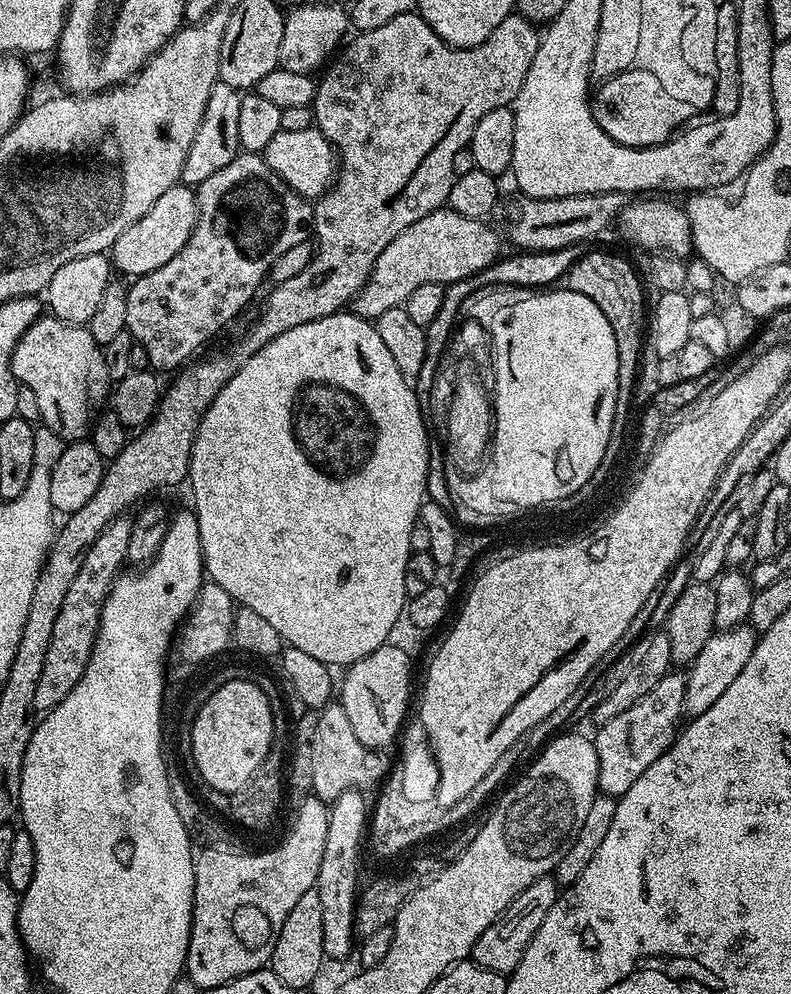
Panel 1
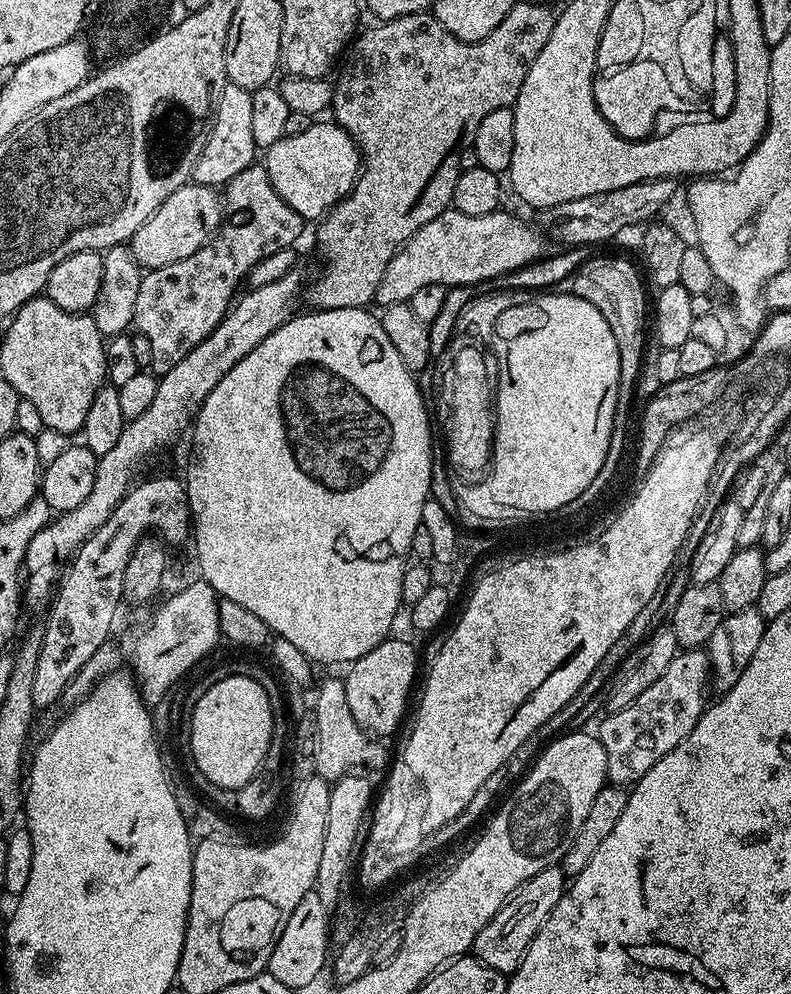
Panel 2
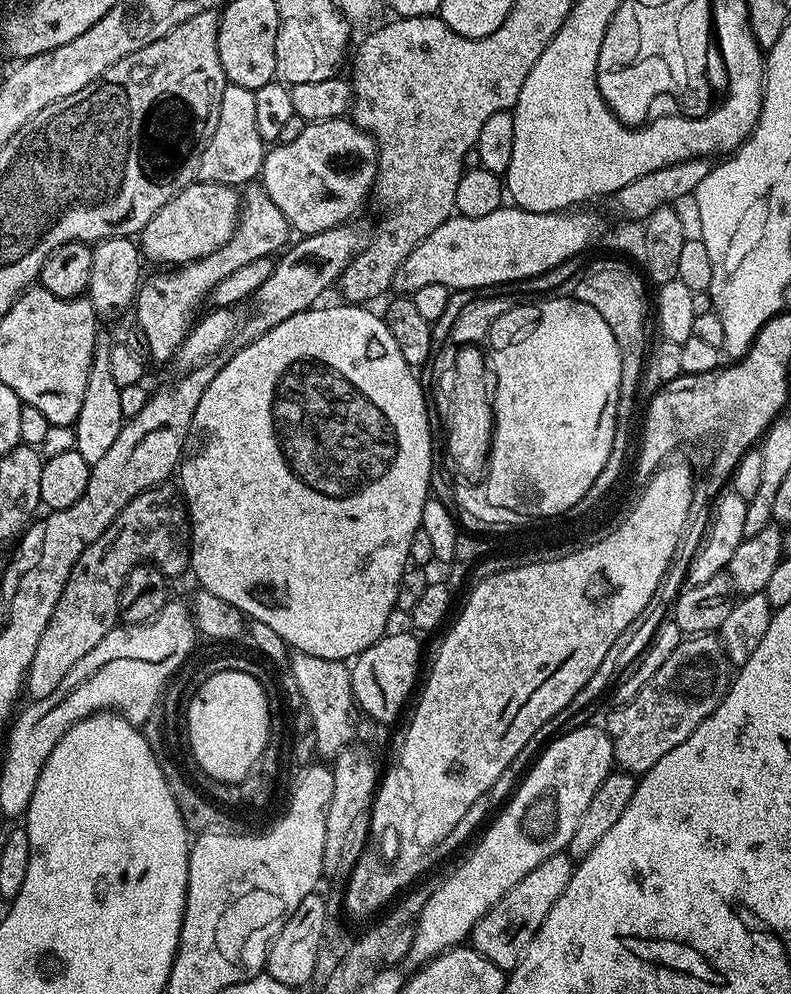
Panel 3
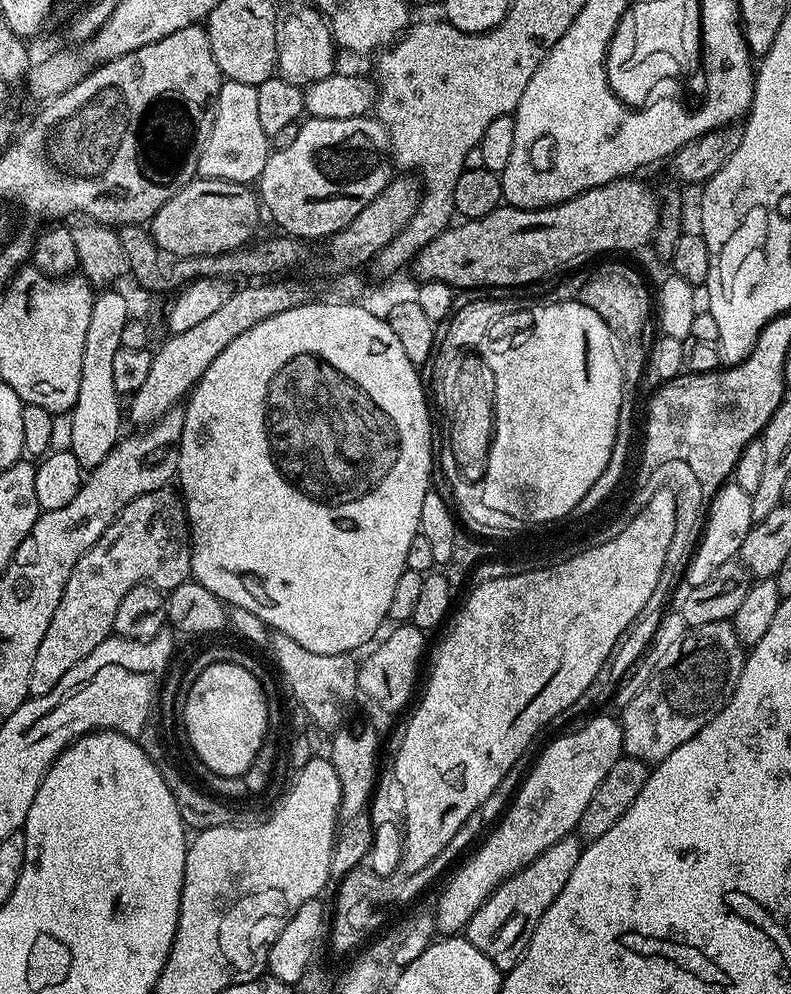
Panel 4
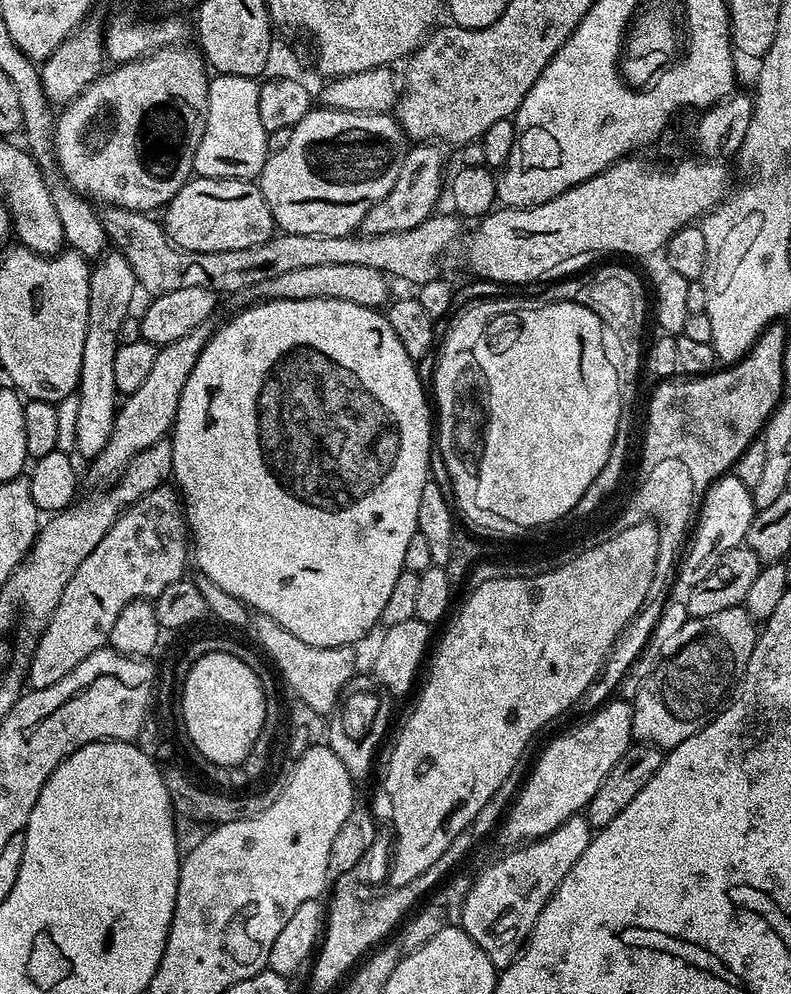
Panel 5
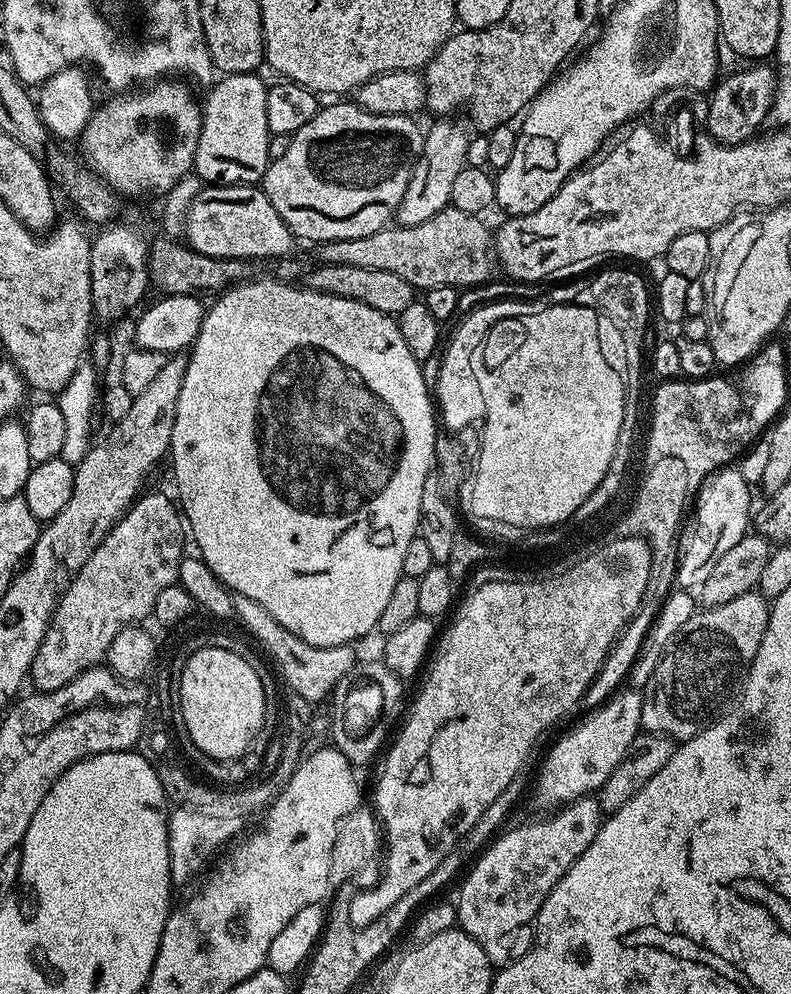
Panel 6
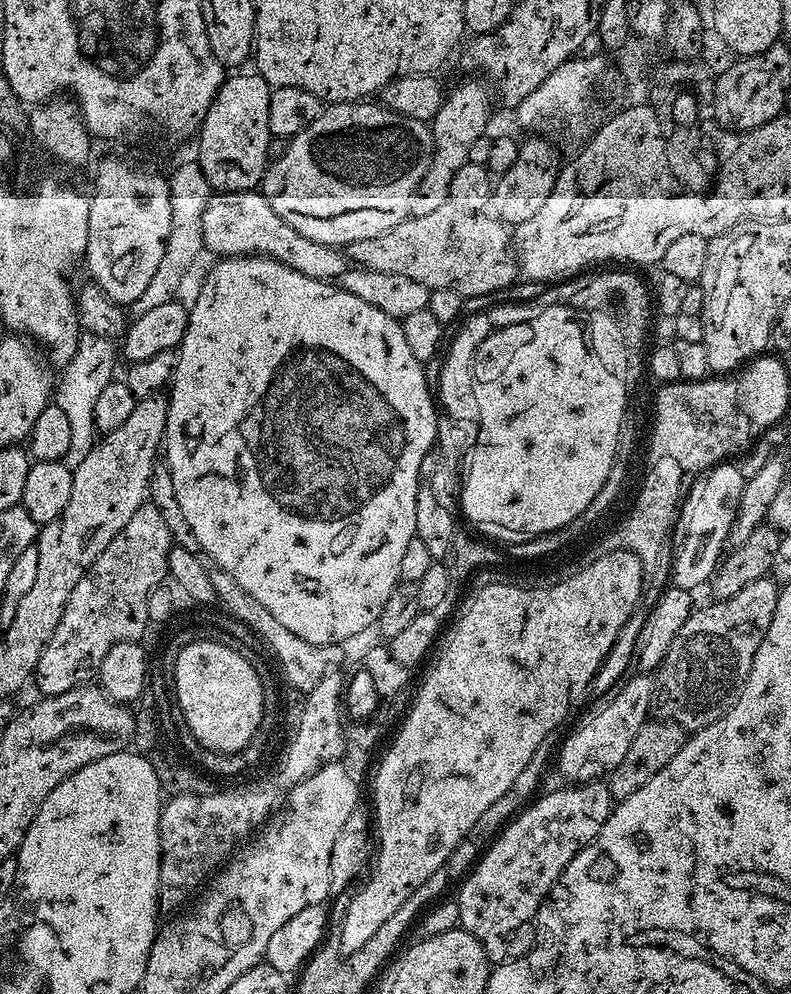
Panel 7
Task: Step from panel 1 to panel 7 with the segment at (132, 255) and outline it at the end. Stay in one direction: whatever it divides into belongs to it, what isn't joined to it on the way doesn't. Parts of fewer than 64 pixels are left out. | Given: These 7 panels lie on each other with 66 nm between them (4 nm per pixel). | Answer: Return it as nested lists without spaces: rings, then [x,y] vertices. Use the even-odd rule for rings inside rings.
[[[260,190],[213,195],[206,214],[202,214],[202,238],[205,249],[209,253],[212,251],[213,257],[268,256],[315,280],[339,281],[350,266],[347,255],[337,245],[314,242],[306,238],[306,234],[298,234],[290,222],[278,218],[278,214],[274,214],[274,206],[270,206]]]

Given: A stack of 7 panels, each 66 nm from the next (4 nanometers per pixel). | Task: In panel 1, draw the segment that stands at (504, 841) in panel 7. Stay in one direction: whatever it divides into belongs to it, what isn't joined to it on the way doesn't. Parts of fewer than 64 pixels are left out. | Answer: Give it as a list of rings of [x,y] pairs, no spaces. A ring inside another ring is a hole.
[[[551,875],[538,878],[526,886],[526,890],[522,890],[522,894],[518,894],[518,898],[506,906],[498,919],[482,930],[478,942],[474,942],[472,947],[471,963],[491,972],[511,974],[518,962],[522,962],[522,954],[526,954],[526,946],[530,946],[534,934],[538,934],[538,926],[546,922],[546,914],[550,914],[550,906],[554,906],[557,895],[558,885]]]

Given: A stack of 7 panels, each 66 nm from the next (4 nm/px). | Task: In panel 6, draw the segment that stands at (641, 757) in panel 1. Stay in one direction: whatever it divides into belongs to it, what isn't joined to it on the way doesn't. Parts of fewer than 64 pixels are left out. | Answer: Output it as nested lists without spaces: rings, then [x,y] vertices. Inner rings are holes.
[[[753,590],[746,594],[738,594],[734,602],[722,602],[722,606],[713,608],[701,607],[678,630],[675,640],[664,651],[664,656],[658,662],[654,674],[650,674],[647,684],[642,689],[641,729],[654,732],[657,736],[670,736],[673,741],[683,742],[691,736],[696,736],[709,724],[716,723],[721,715],[724,703],[732,696],[732,691],[743,685],[748,668],[754,662],[754,654],[758,654],[758,646],[762,646],[762,638],[768,625],[769,601]]]

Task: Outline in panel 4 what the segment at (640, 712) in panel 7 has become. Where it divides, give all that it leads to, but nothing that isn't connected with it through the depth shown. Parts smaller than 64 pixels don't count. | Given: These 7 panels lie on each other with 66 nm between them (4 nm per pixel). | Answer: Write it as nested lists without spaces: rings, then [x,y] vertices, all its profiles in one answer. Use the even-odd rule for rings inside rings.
[[[615,715],[595,716],[585,719],[581,723],[585,724],[577,732],[568,732],[565,736],[558,737],[537,758],[536,765],[533,768],[531,765],[530,771],[523,777],[520,787],[516,790],[516,795],[512,797],[506,811],[499,817],[498,823],[483,837],[484,845],[482,845],[482,840],[479,847],[455,869],[457,872],[449,878],[448,885],[445,886],[444,893],[440,896],[440,901],[437,902],[436,908],[434,907],[435,924],[441,933],[463,933],[467,929],[470,918],[474,916],[474,910],[478,910],[478,906],[482,906],[482,902],[486,902],[486,898],[490,898],[492,891],[503,880],[510,878],[518,870],[522,870],[534,858],[538,858],[538,854],[550,850],[550,846],[554,846],[554,842],[558,842],[563,836],[571,836],[575,833],[576,824],[582,818],[582,810],[586,810],[586,805],[590,803],[594,790],[598,790],[602,778],[606,778],[606,774],[610,774],[610,766],[614,766],[614,762],[620,760],[624,750],[622,726],[619,719]]]

